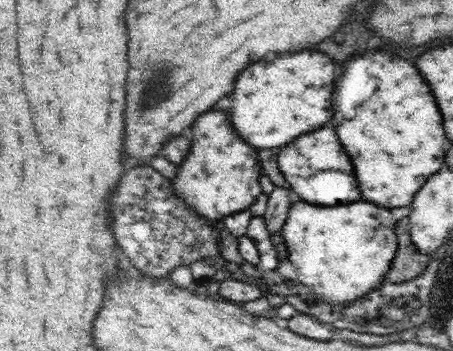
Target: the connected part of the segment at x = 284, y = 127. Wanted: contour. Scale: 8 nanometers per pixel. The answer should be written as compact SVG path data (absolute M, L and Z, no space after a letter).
M303 49L297 55L289 55L289 57L277 57L273 63L265 63L265 61L257 61L255 65L249 65L235 83L235 91L233 91L233 107L231 107L231 121L235 125L235 131L239 131L239 135L253 147L259 149L271 149L271 147L281 147L291 143L295 137L309 133L309 131L317 131L321 129L331 117L333 117L333 101L331 101L331 91L333 91L333 75L335 63L329 55L321 53L321 51L311 51L311 49Z

